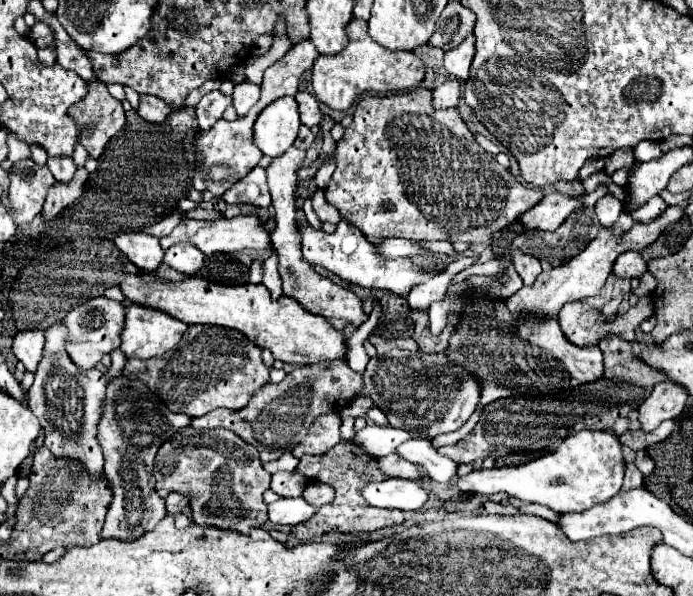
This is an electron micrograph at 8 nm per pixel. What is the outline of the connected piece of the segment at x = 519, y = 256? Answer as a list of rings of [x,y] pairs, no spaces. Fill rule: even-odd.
[[[513,251],[513,265],[525,285],[531,285],[541,273],[541,263],[531,255],[523,255],[521,251]]]

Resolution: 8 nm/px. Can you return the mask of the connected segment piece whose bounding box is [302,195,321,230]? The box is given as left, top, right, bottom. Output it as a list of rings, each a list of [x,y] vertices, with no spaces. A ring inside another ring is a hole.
[[[307,195],[307,197],[305,197],[305,201],[303,201],[304,205],[303,205],[302,209],[306,215],[307,220],[309,221],[310,225],[314,229],[321,230],[321,222],[315,215],[315,212],[312,207],[312,200],[311,200],[312,197],[313,197],[312,195]]]

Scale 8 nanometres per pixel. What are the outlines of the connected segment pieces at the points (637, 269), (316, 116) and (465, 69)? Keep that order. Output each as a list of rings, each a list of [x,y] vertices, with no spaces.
[[[627,251],[619,255],[613,265],[613,275],[621,279],[633,279],[633,277],[639,279],[645,271],[647,271],[647,263],[641,259],[637,251]]]
[[[299,91],[295,95],[297,103],[299,103],[299,113],[301,113],[301,123],[307,127],[315,127],[321,123],[321,111],[317,105],[317,99],[307,93],[307,91]]]
[[[471,33],[469,37],[465,37],[465,41],[459,47],[445,53],[445,69],[451,75],[457,75],[457,79],[465,81],[469,77],[473,55],[475,55],[475,35]]]

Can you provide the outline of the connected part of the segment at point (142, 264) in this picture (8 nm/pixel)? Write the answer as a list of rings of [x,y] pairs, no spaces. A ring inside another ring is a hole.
[[[119,233],[113,237],[117,249],[121,249],[139,271],[155,273],[163,265],[163,249],[159,239],[145,233]]]

